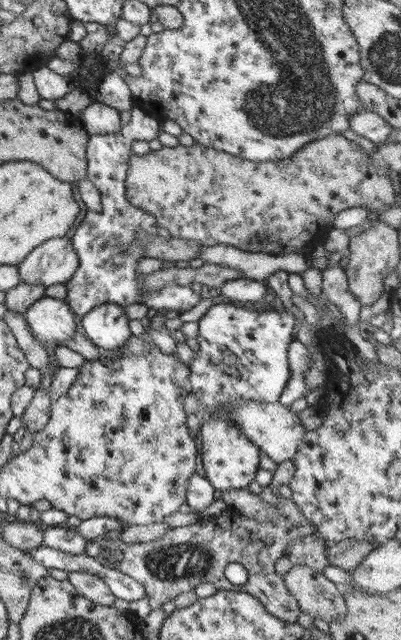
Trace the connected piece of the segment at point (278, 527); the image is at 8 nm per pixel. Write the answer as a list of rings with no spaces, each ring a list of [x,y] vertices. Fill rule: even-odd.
[[[263,486],[260,494],[257,494],[265,505],[276,505],[278,508],[278,521],[272,522],[270,518],[264,518],[263,522],[257,522],[254,518],[243,516],[233,507],[228,507],[221,515],[213,518],[198,518],[197,522],[191,525],[181,527],[173,527],[161,537],[151,542],[129,544],[121,542],[121,540],[102,539],[98,537],[88,542],[84,548],[84,554],[94,558],[99,564],[106,567],[119,570],[123,574],[133,578],[139,585],[143,585],[145,590],[145,598],[148,600],[150,610],[161,608],[162,604],[174,599],[181,593],[193,591],[197,585],[209,583],[214,586],[217,591],[227,590],[235,592],[243,592],[251,594],[253,598],[257,598],[264,610],[270,616],[277,618],[283,622],[296,623],[296,617],[299,610],[295,600],[287,592],[285,585],[282,583],[274,569],[274,562],[281,556],[284,556],[286,544],[294,538],[301,538],[305,535],[313,535],[316,530],[314,526],[298,511],[291,499],[285,499],[279,495],[275,496],[271,493],[271,489]],[[229,562],[237,562],[245,568],[247,572],[247,582],[243,585],[233,586],[223,575],[223,568]]]

